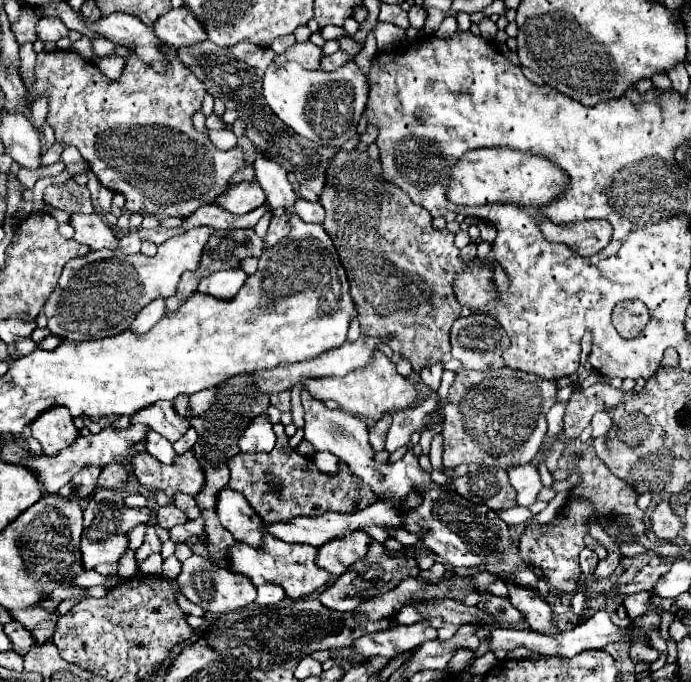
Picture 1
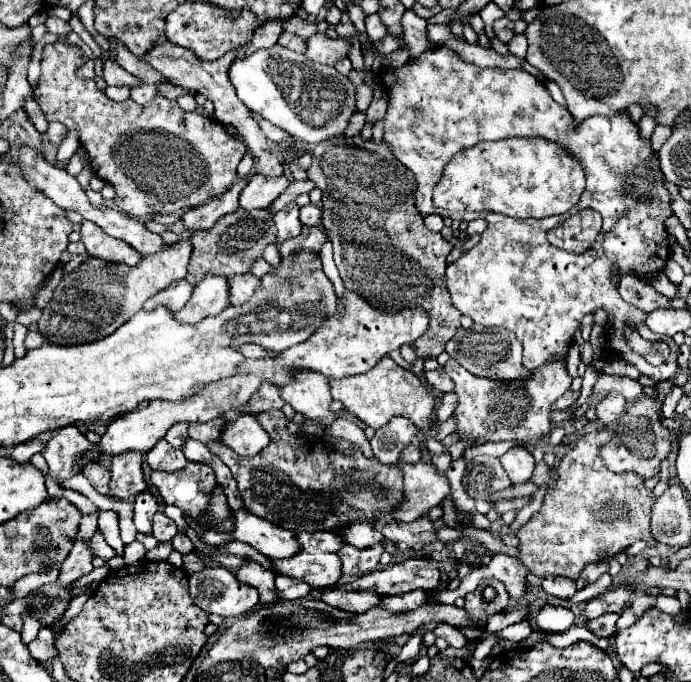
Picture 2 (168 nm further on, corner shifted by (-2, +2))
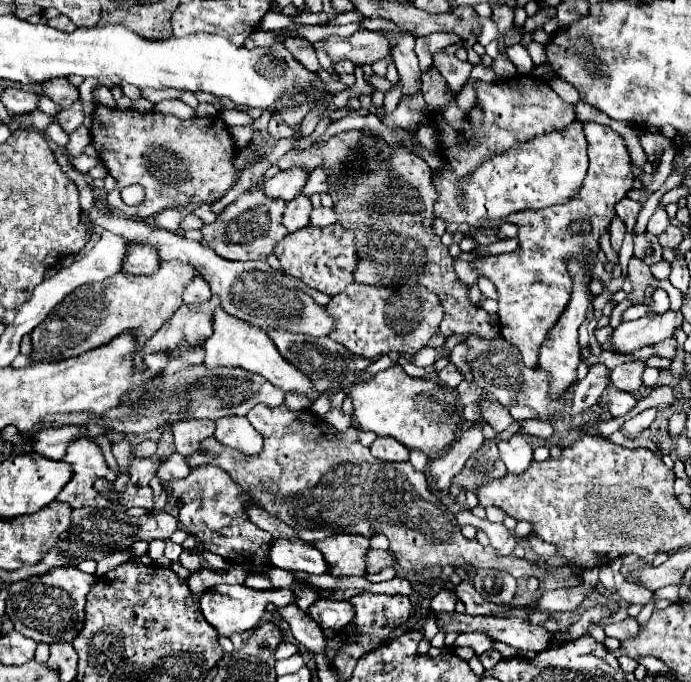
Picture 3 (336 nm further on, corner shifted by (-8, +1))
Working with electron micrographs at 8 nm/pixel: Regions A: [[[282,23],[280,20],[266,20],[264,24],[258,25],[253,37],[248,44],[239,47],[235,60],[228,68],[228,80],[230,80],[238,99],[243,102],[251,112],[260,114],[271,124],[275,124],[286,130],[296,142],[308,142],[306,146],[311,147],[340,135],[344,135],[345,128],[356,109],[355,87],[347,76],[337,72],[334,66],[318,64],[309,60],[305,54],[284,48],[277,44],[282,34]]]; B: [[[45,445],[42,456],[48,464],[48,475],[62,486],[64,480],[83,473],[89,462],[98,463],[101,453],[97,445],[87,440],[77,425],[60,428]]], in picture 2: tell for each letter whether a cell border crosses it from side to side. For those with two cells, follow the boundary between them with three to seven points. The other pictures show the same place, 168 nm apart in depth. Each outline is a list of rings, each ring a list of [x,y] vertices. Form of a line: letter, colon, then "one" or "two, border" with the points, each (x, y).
A: two, border (276, 44), (258, 48), (246, 55), (237, 57)
B: one

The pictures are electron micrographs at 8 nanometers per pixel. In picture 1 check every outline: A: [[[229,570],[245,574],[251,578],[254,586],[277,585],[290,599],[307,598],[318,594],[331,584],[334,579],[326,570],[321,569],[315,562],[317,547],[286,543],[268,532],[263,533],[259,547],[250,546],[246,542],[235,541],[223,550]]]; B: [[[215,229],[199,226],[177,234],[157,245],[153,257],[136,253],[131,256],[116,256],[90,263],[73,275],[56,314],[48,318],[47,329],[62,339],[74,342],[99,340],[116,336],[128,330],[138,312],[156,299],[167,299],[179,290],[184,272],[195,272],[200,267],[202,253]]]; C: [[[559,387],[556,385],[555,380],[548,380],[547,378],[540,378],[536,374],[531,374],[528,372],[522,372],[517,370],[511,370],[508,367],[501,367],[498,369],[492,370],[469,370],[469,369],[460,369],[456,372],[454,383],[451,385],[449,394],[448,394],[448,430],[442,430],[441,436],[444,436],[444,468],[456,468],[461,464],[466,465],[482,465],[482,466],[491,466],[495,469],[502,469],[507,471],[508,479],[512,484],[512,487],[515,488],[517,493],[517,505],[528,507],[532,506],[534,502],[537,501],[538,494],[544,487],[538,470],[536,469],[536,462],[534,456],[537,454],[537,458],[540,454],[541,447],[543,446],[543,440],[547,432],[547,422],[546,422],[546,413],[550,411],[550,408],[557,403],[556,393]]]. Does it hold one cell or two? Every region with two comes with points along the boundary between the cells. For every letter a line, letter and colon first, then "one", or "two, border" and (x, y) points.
A: one
B: one
C: two, border (534, 462), (515, 465), (506, 470)

